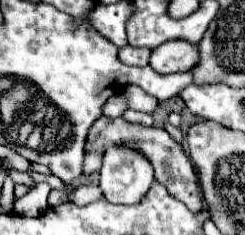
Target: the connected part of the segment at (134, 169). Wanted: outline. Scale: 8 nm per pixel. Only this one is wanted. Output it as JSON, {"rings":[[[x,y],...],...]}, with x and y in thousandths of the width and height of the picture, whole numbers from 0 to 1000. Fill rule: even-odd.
{"rings":[[[445,621],[412,706],[412,809],[461,868],[567,860],[624,774],[624,706],[527,621]]]}

